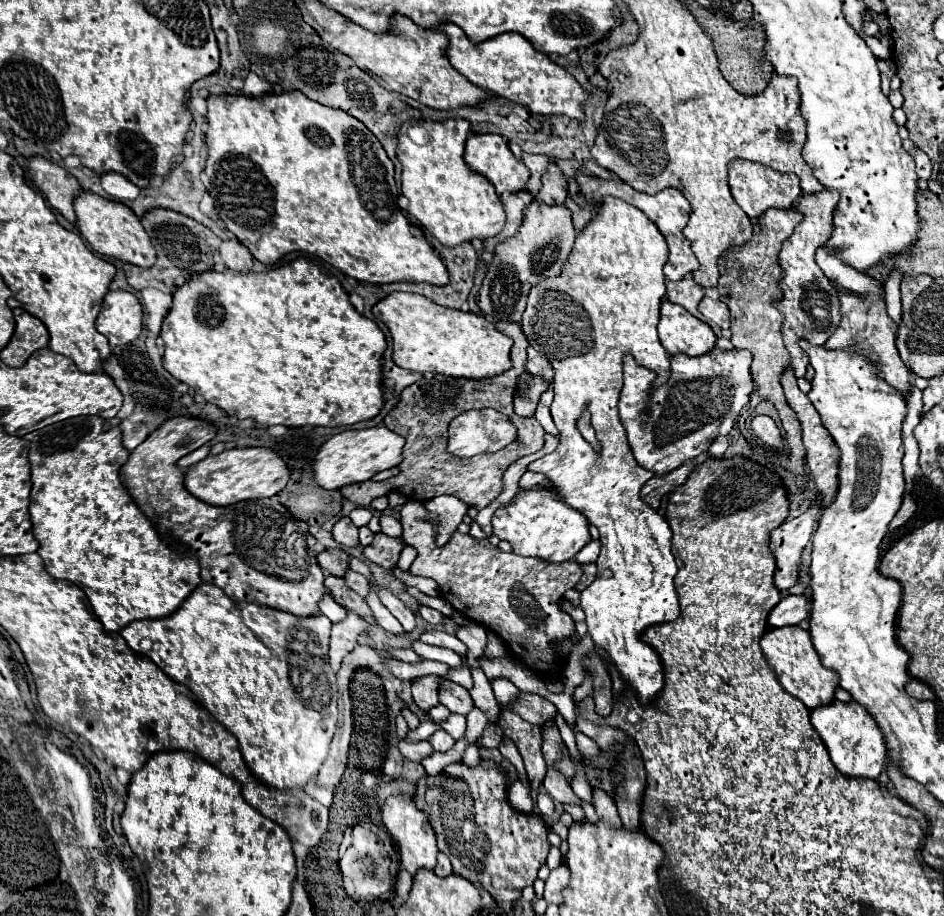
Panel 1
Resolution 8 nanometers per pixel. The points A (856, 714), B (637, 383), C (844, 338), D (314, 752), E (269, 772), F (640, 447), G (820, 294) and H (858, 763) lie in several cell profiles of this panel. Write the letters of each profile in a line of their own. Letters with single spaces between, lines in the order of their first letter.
A H
B F
C
D E
G

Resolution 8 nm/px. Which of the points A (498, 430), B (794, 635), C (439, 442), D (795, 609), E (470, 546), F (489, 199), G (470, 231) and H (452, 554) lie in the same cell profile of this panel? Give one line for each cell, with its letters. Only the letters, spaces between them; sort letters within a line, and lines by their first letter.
A
B
C
D
E H
F G

